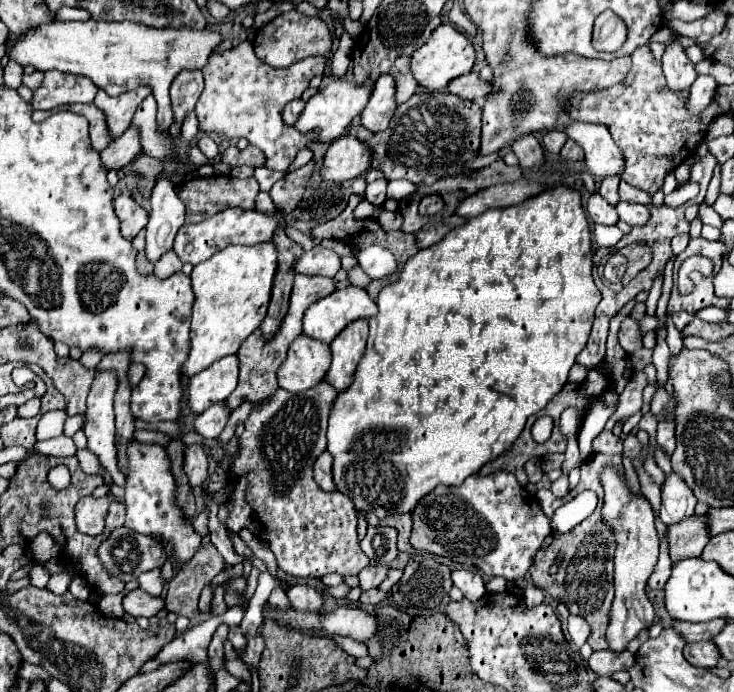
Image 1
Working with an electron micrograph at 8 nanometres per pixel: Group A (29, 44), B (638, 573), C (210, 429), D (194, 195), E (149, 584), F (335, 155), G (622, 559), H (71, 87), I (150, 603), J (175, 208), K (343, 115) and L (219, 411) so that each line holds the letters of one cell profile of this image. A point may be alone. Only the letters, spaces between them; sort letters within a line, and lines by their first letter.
A
B G
C L
D
E
F
H
I
J
K

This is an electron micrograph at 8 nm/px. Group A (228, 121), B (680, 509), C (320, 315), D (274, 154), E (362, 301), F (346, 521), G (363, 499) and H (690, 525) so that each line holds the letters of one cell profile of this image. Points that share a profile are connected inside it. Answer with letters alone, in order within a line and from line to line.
A D
B
C E
F
G
H

